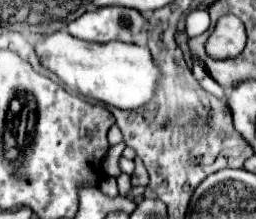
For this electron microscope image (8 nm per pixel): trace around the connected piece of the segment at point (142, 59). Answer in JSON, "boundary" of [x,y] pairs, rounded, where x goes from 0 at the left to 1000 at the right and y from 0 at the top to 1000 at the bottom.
{"boundary":[[[223,142],[145,187],[137,251],[152,288],[207,324],[254,388],[301,406],[332,443],[379,452],[465,498],[527,498],[582,470],[621,342],[621,315],[605,306],[574,215],[473,187],[348,196],[293,178],[262,142]]]}

